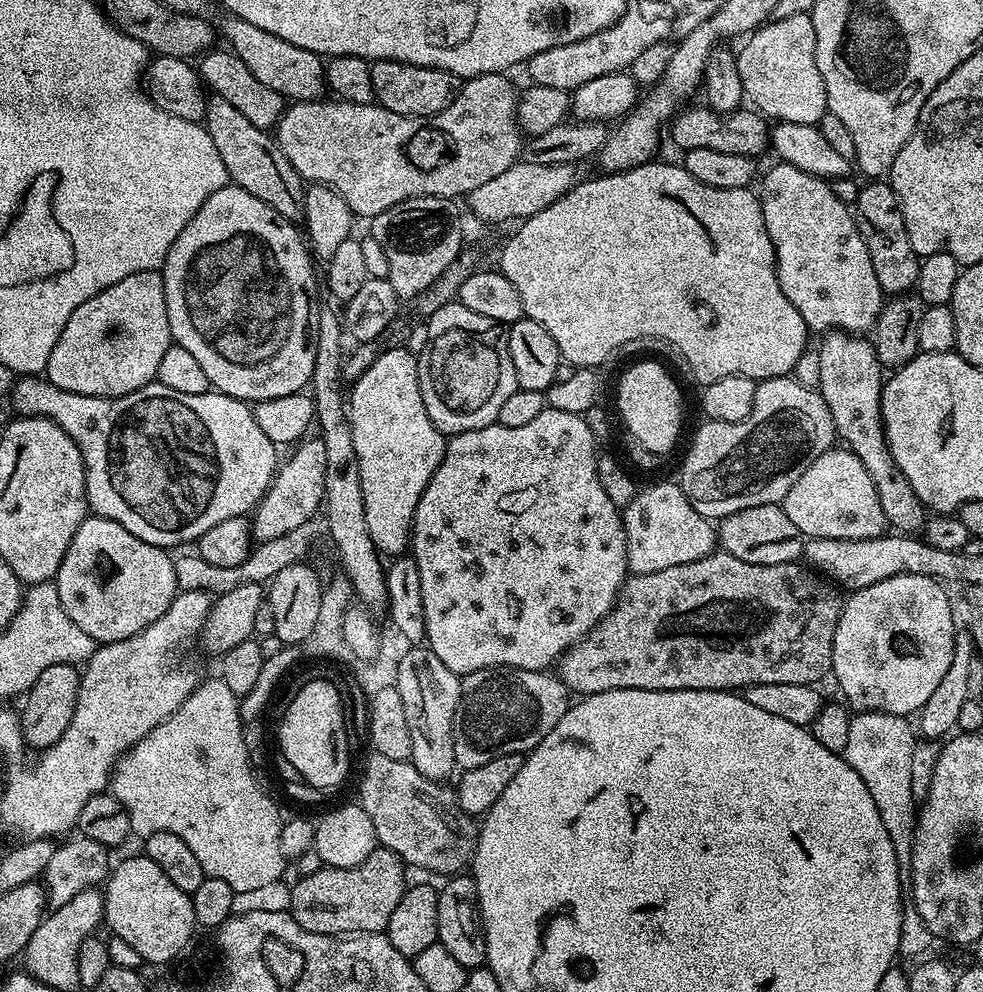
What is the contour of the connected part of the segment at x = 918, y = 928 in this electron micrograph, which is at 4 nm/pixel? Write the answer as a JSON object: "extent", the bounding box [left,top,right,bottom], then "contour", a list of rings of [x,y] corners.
{"extent":[842,712,934,958],"contour":[[[856,712],[850,722],[850,735],[846,738],[846,750],[842,755],[850,767],[858,770],[858,778],[866,782],[866,790],[870,790],[870,798],[874,798],[878,814],[882,814],[882,826],[886,826],[886,834],[890,834],[890,843],[894,846],[894,854],[898,858],[900,899],[904,906],[902,934],[898,938],[899,955],[920,958],[927,953],[924,951],[934,944],[934,937],[930,926],[922,922],[922,914],[918,914],[916,903],[912,900],[912,843],[916,829],[918,800],[911,794],[914,728],[908,723],[905,717],[895,716],[889,712]]]}

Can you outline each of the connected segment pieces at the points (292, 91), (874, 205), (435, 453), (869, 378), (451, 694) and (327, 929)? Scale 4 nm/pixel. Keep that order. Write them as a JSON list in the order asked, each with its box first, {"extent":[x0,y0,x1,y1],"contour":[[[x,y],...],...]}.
[{"extent":[218,14,325,101],"contour":[[[228,14],[225,20],[218,24],[221,37],[228,39],[227,47],[242,62],[246,62],[246,70],[262,82],[262,86],[270,86],[285,101],[318,100],[325,95],[324,83],[325,61],[310,50],[302,50],[302,46],[294,46],[294,42],[286,42],[286,38],[278,38],[278,34],[269,34],[246,22],[242,18]]]},{"extent":[854,182,921,296],"contour":[[[868,182],[860,189],[854,205],[856,225],[870,250],[870,262],[874,262],[874,274],[878,274],[878,286],[889,296],[908,294],[916,287],[921,257],[910,246],[910,234],[906,234],[906,222],[898,198],[891,183]]]},{"extent":[346,347,446,558],"contour":[[[405,347],[381,351],[379,358],[363,373],[355,377],[353,384],[356,385],[353,388],[351,385],[350,395],[347,397],[346,403],[348,405],[348,419],[352,422],[354,450],[358,454],[358,471],[362,473],[362,502],[366,506],[366,526],[368,527],[368,533],[374,542],[377,552],[383,554],[385,557],[395,558],[409,551],[412,538],[412,519],[416,513],[418,502],[430,482],[430,478],[434,478],[434,470],[438,470],[438,466],[442,462],[446,436],[445,433],[438,431],[434,426],[434,422],[430,422],[430,414],[426,414],[426,402],[422,402],[422,390],[420,389],[417,353],[410,352]]]},{"extent":[818,330,926,533],"contour":[[[833,330],[821,340],[824,341],[818,345],[818,362],[821,363],[822,378],[818,391],[829,407],[835,435],[840,440],[844,439],[847,451],[854,453],[858,462],[866,466],[866,474],[870,474],[874,482],[885,521],[891,527],[893,524],[897,533],[919,533],[926,523],[926,509],[888,449],[884,419],[880,417],[880,395],[886,376],[872,349],[871,339],[860,334]]]},{"extent":[394,646,461,782],"contour":[[[412,646],[407,650],[409,652],[401,658],[400,665],[396,668],[394,686],[398,694],[402,694],[402,706],[406,709],[406,723],[410,726],[410,750],[412,751],[410,763],[418,770],[418,774],[422,774],[426,779],[444,782],[444,779],[458,768],[454,758],[454,718],[460,701],[461,677],[451,672],[443,664],[442,658],[438,658],[438,654],[434,654],[431,648]]]},{"extent":[290,847,406,936],"contour":[[[375,847],[365,861],[353,868],[323,867],[314,874],[301,876],[292,888],[292,908],[290,915],[302,926],[305,932],[326,934],[327,936],[343,936],[362,932],[383,933],[390,922],[390,914],[394,914],[394,906],[402,898],[406,881],[404,881],[406,865],[388,848]]]}]

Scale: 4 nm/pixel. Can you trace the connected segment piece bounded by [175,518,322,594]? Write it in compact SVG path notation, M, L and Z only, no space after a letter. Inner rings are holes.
M313 518L307 520L302 526L298 526L298 530L290 530L290 534L282 534L282 538L274 538L270 542L259 543L255 550L249 555L245 564L240 564L236 568L223 568L222 566L210 566L210 562L206 562L199 554L192 556L184 556L181 560L175 561L176 566L176 586L181 592L189 592L190 590L198 590L209 594L219 594L234 590L234 586L239 584L260 584L274 578L274 574L278 574L278 570L282 570L285 566L301 563L305 559L304 556L312 548L312 543L320 536L320 528L322 532L322 524L319 519Z

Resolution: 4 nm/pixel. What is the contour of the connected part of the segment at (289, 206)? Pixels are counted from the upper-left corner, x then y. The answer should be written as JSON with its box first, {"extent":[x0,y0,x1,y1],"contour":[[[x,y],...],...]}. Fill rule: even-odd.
{"extent":[202,94,306,222],"contour":[[[215,94],[208,96],[202,123],[226,166],[229,181],[235,187],[254,194],[254,198],[262,198],[262,202],[278,210],[282,218],[293,222],[303,221],[306,182],[298,170],[290,166],[290,158],[282,154],[275,139],[265,129],[253,126],[239,110],[234,110],[231,102]]]}

